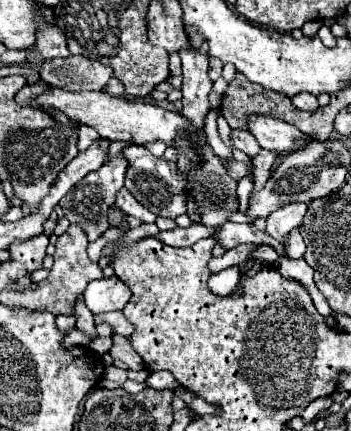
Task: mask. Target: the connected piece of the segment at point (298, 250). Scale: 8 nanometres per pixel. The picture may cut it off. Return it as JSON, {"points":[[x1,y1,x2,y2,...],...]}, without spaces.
{"points":[[293,229,293,231,285,237,283,249,285,249,285,255,291,257,291,259,301,259,301,257,303,257,303,253,305,253,305,243,303,243,303,237,301,237,299,229]]}

